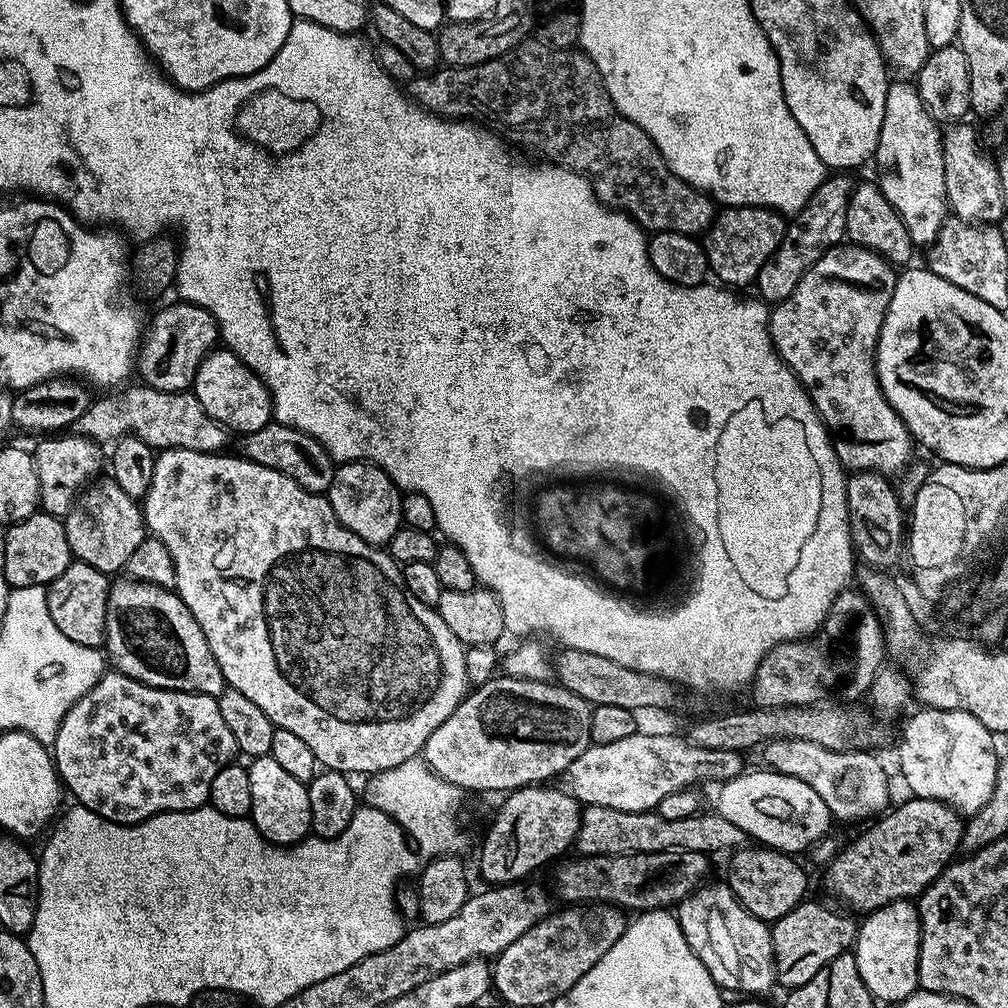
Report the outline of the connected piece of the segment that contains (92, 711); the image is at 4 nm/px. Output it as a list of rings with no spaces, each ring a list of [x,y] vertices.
[[[115,670],[105,671],[100,680],[85,696],[78,698],[74,706],[62,718],[62,722],[56,731],[56,741],[50,746],[54,757],[56,773],[59,774],[63,787],[72,791],[72,796],[77,805],[94,814],[98,814],[103,820],[109,820],[112,824],[140,824],[143,820],[149,820],[159,812],[189,812],[192,808],[203,808],[208,804],[210,794],[210,782],[214,782],[214,774],[222,770],[228,764],[233,763],[238,749],[234,742],[234,734],[226,727],[226,721],[222,719],[219,699],[215,696],[198,694],[197,692],[179,692],[169,688],[152,688],[148,684],[138,682],[126,674]]]

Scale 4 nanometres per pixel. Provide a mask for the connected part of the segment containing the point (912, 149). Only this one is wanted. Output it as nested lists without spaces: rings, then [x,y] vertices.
[[[889,83],[874,160],[880,163],[880,189],[902,218],[913,245],[935,244],[944,221],[950,216],[944,169],[944,138],[941,125],[928,112],[915,83]]]

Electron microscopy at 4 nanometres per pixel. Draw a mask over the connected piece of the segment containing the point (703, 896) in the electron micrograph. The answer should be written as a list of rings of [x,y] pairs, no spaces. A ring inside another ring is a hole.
[[[727,883],[711,884],[697,888],[686,899],[680,901],[678,919],[682,934],[686,938],[690,950],[702,962],[702,966],[706,966],[706,970],[710,970],[710,978],[714,978],[714,982],[720,985],[721,989],[728,991],[729,988],[732,992],[740,992],[736,994],[747,994],[752,998],[759,997],[764,994],[760,992],[768,992],[776,984],[772,929],[765,921],[750,914],[740,905],[740,899],[732,893]]]

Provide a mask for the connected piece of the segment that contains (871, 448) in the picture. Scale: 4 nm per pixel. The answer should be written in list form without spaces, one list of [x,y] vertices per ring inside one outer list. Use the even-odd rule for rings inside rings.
[[[841,242],[822,254],[822,258],[818,258],[818,262],[814,262],[814,266],[810,266],[800,279],[790,298],[779,301],[770,312],[768,328],[772,332],[776,352],[787,362],[788,369],[800,379],[801,384],[810,390],[812,405],[825,425],[832,430],[837,428],[852,443],[836,444],[836,457],[849,473],[880,472],[892,478],[895,472],[903,473],[913,463],[912,435],[894,406],[890,406],[876,373],[876,347],[897,275],[897,269],[880,253],[871,252],[859,244]]]

